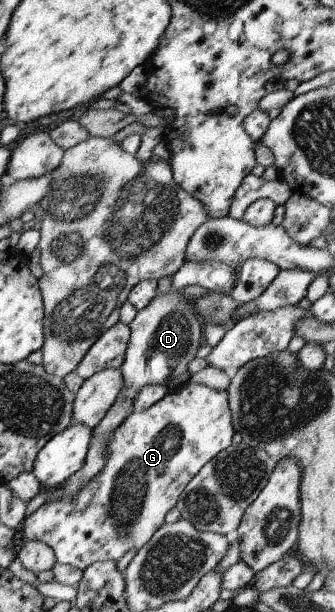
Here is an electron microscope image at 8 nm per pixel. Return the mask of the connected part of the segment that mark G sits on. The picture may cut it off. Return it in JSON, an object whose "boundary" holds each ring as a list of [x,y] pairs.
{"boundary":[[[189,380],[180,389],[169,391],[146,410],[133,411],[112,432],[106,444],[106,462],[102,470],[76,494],[45,502],[21,523],[28,541],[43,542],[52,549],[55,560],[83,570],[93,562],[116,562],[128,550],[135,551],[160,528],[164,514],[175,506],[180,492],[192,477],[221,450],[230,446],[234,433],[226,391],[218,392]]]}

